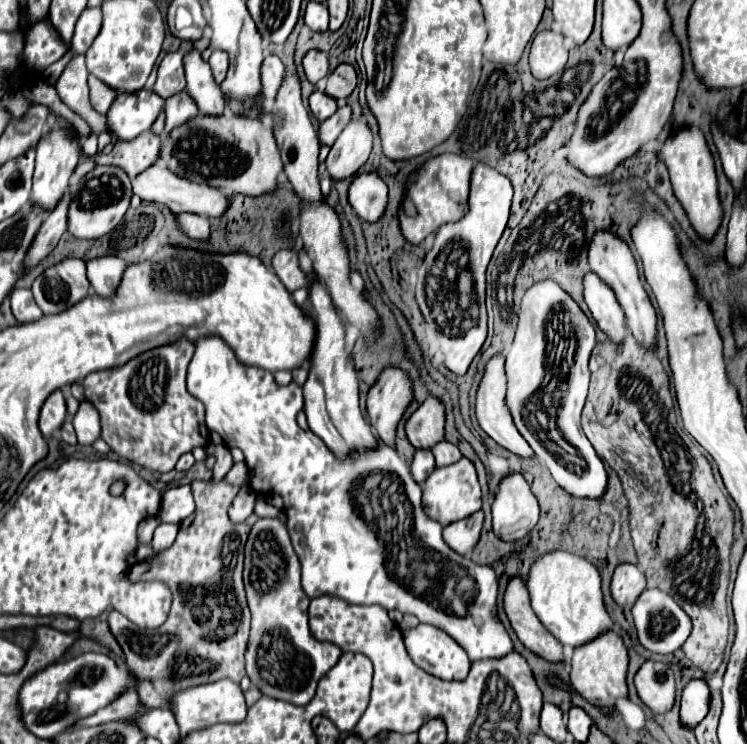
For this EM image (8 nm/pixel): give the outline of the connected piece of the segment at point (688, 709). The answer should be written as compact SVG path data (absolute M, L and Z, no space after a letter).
M693 678L681 690L681 722L689 728L699 724L709 710L709 688L703 678Z

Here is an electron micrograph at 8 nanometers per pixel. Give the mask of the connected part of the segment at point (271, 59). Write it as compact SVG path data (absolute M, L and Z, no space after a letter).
M267 54L263 60L263 70L261 70L261 80L263 80L263 96L267 104L273 104L281 82L283 82L283 74L285 74L285 66L281 64L281 60L273 54Z

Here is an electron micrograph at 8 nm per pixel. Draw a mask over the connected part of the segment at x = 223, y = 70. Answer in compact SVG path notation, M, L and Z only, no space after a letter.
M213 50L211 58L209 58L209 64L211 64L211 70L213 70L215 82L221 84L225 74L227 74L227 54L221 52L221 50Z

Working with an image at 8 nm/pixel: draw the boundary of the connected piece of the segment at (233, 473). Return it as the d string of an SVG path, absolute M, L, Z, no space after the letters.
M239 462L239 464L235 464L229 472L227 472L227 476L225 476L225 482L229 482L231 486L237 486L237 488L241 488L241 486L245 486L247 482L249 482L249 476L247 476L247 466L245 466L245 462Z

